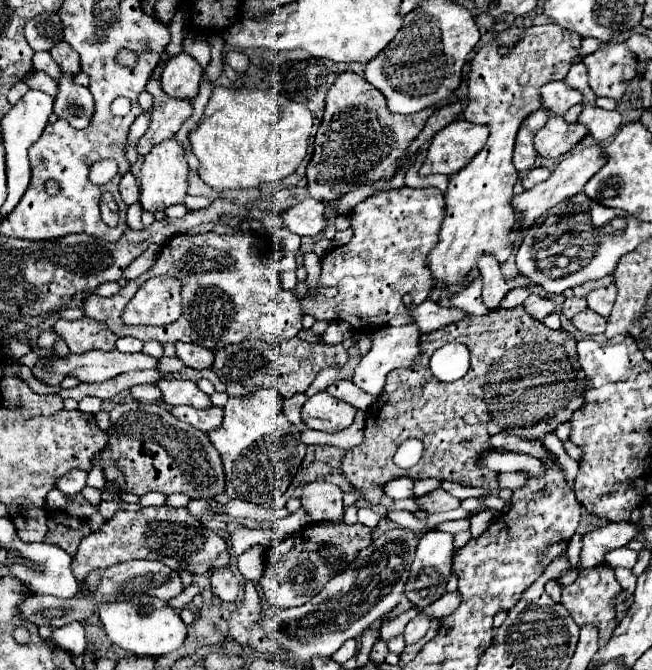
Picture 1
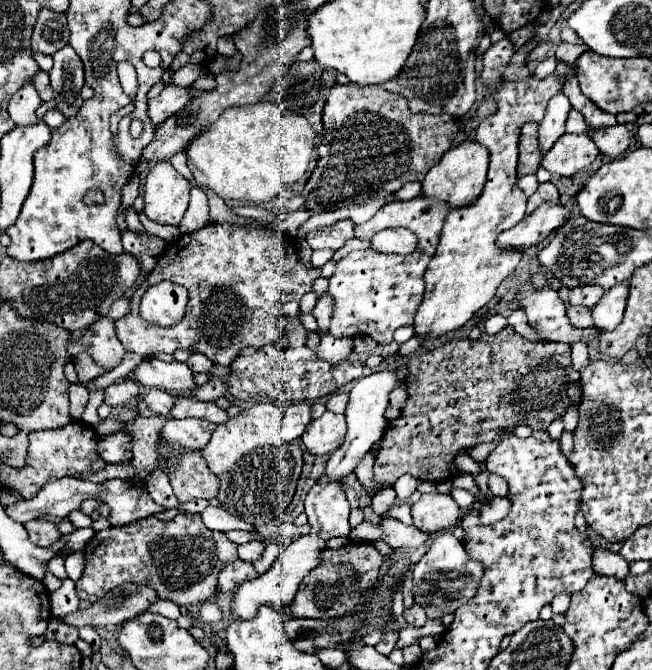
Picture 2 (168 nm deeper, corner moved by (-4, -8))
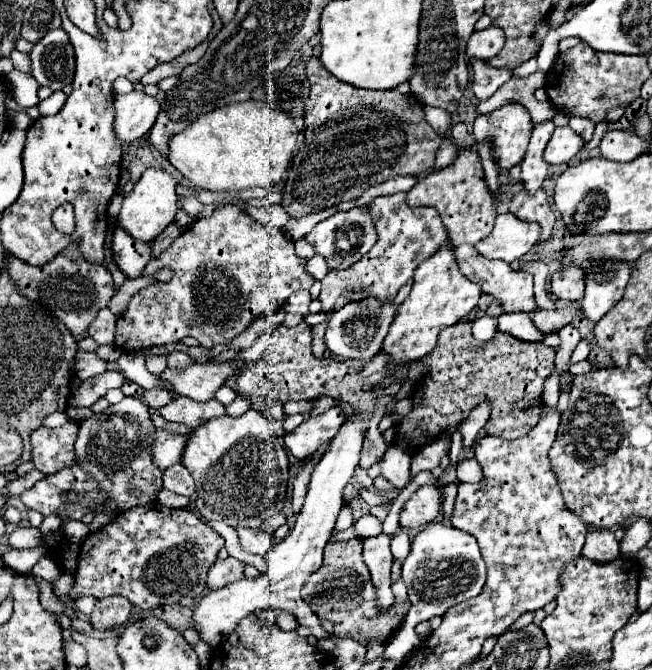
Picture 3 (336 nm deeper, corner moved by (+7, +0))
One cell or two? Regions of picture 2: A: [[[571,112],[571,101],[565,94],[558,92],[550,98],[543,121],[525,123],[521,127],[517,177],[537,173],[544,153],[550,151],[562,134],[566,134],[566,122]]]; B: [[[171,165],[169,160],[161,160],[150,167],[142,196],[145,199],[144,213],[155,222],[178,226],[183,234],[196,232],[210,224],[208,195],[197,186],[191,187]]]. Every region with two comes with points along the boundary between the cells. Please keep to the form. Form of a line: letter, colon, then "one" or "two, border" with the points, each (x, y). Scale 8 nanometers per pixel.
A: two, border (538, 123), (537, 139), (539, 147), (544, 152)
B: two, border (191, 187), (187, 207), (178, 225)

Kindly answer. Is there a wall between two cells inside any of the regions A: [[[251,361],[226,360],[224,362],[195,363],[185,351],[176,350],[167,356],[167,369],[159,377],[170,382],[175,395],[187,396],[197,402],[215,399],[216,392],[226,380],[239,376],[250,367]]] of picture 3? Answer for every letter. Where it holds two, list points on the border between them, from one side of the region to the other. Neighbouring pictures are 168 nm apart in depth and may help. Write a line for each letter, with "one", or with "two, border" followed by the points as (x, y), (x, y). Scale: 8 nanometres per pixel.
A: two, border (194, 363), (192, 362), (181, 368), (167, 367)

